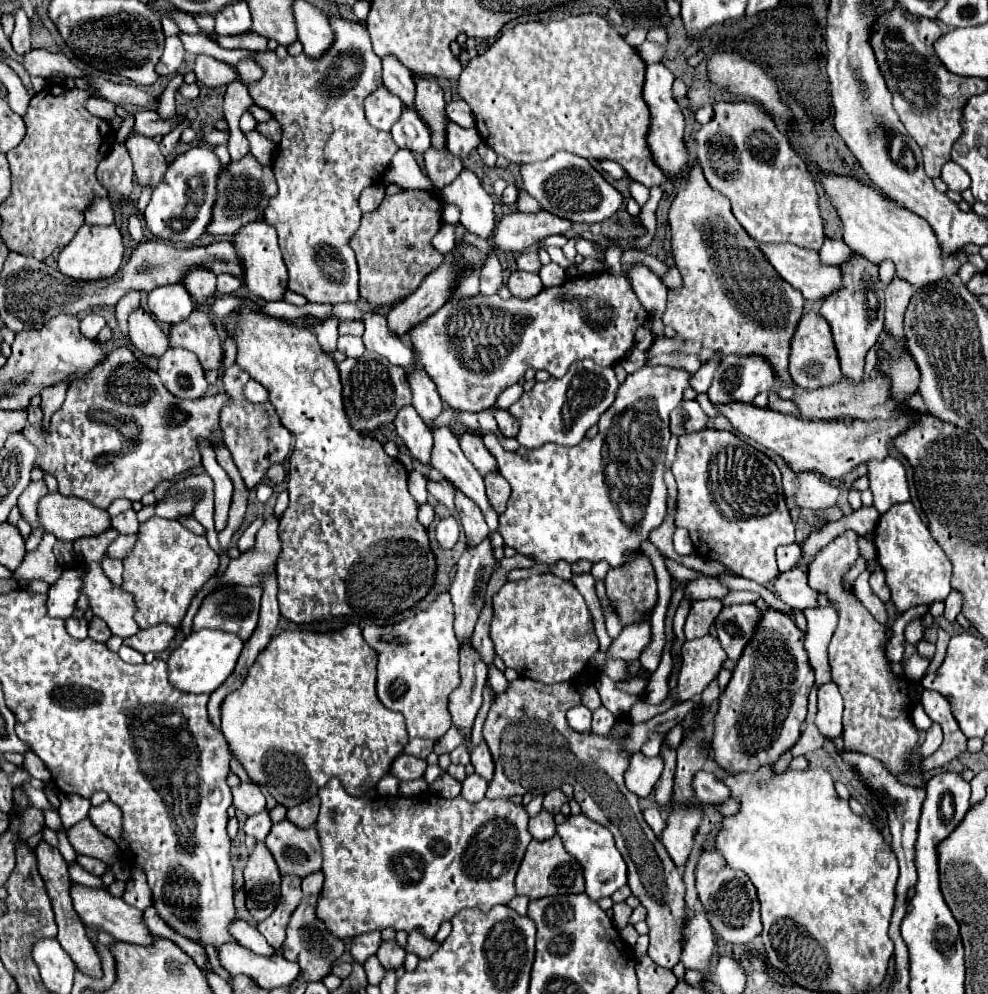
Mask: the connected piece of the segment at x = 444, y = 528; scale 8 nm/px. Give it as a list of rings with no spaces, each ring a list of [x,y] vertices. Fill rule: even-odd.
[[[455,517],[441,519],[435,529],[435,537],[437,537],[439,545],[445,549],[455,547],[455,543],[459,541],[459,533],[461,533],[461,529],[459,529],[459,521]]]

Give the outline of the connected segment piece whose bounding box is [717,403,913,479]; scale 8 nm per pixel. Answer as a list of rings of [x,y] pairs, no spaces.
[[[727,403],[717,405],[717,413],[725,415],[731,425],[741,431],[745,437],[757,441],[769,451],[775,451],[791,471],[815,471],[827,479],[843,477],[845,473],[853,471],[857,465],[867,463],[871,459],[885,459],[891,441],[903,433],[909,425],[913,415],[899,415],[897,419],[889,421],[809,421],[795,415],[785,415],[773,409],[761,409],[747,403]]]

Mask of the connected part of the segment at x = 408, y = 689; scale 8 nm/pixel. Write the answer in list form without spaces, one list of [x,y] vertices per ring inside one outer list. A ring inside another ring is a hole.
[[[439,595],[427,611],[419,611],[407,621],[395,625],[367,625],[365,641],[377,651],[377,695],[379,701],[405,715],[409,737],[437,741],[451,727],[447,697],[459,685],[459,643],[453,631],[451,597]]]

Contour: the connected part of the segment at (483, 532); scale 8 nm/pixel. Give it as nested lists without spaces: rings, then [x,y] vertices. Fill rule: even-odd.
[[[461,491],[455,493],[455,507],[459,513],[459,521],[463,525],[463,531],[467,535],[467,547],[477,547],[491,533],[479,507],[469,497],[465,497]]]

